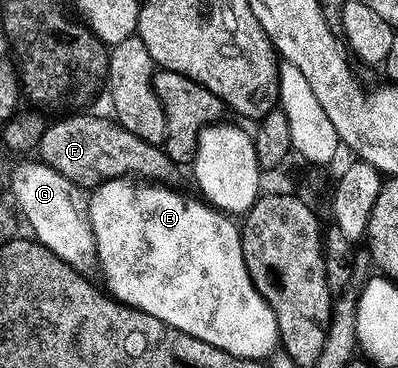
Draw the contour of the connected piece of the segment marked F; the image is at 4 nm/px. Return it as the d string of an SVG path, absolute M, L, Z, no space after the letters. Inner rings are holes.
M72 113L41 132L38 155L41 161L53 167L79 188L96 188L101 180L114 178L142 178L158 183L172 183L178 171L161 146L148 144L122 127L109 116ZM138 175L142 176L139 177Z

